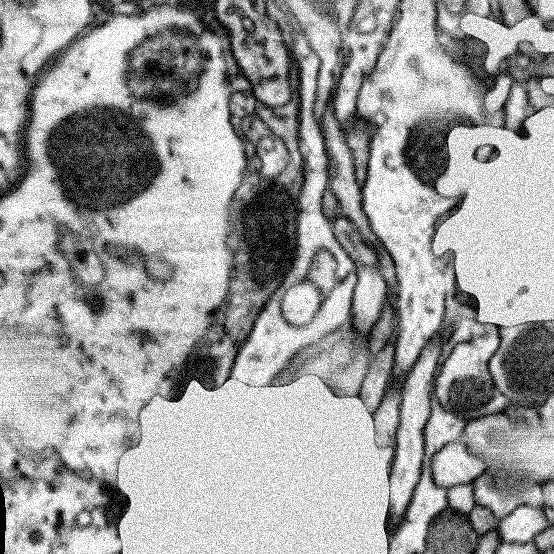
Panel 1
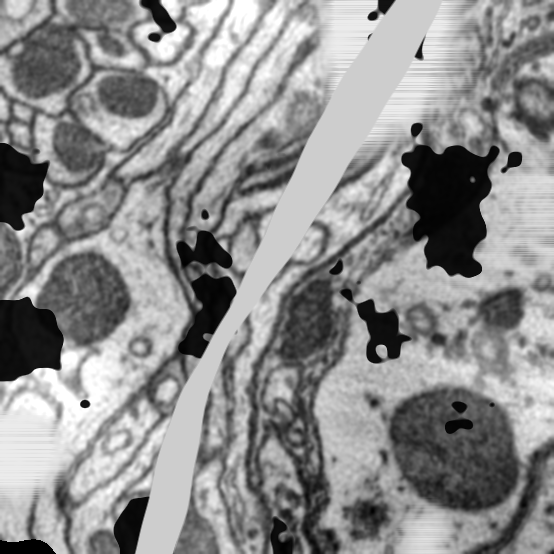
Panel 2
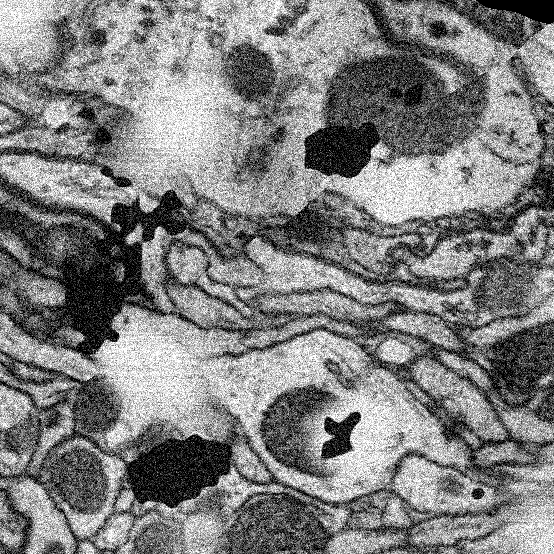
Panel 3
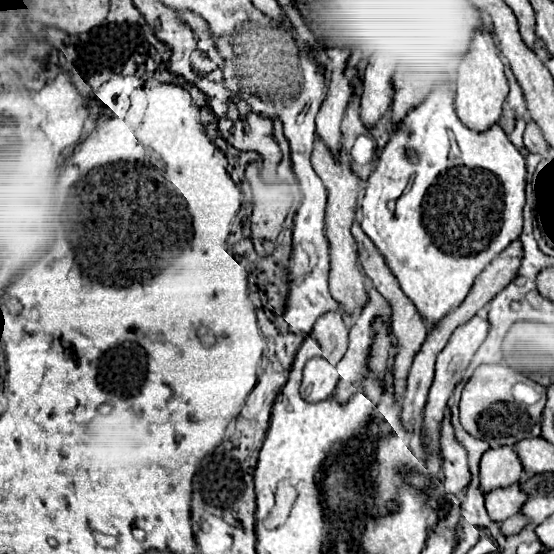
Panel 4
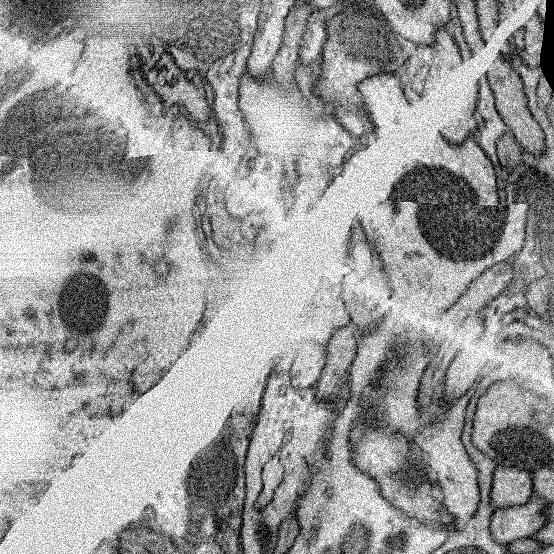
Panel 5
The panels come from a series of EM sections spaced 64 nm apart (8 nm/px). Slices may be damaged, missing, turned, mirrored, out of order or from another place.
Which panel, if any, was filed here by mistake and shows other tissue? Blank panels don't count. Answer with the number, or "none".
none

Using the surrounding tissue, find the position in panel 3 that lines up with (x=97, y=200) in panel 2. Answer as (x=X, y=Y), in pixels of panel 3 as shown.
(x=211, y=420)

